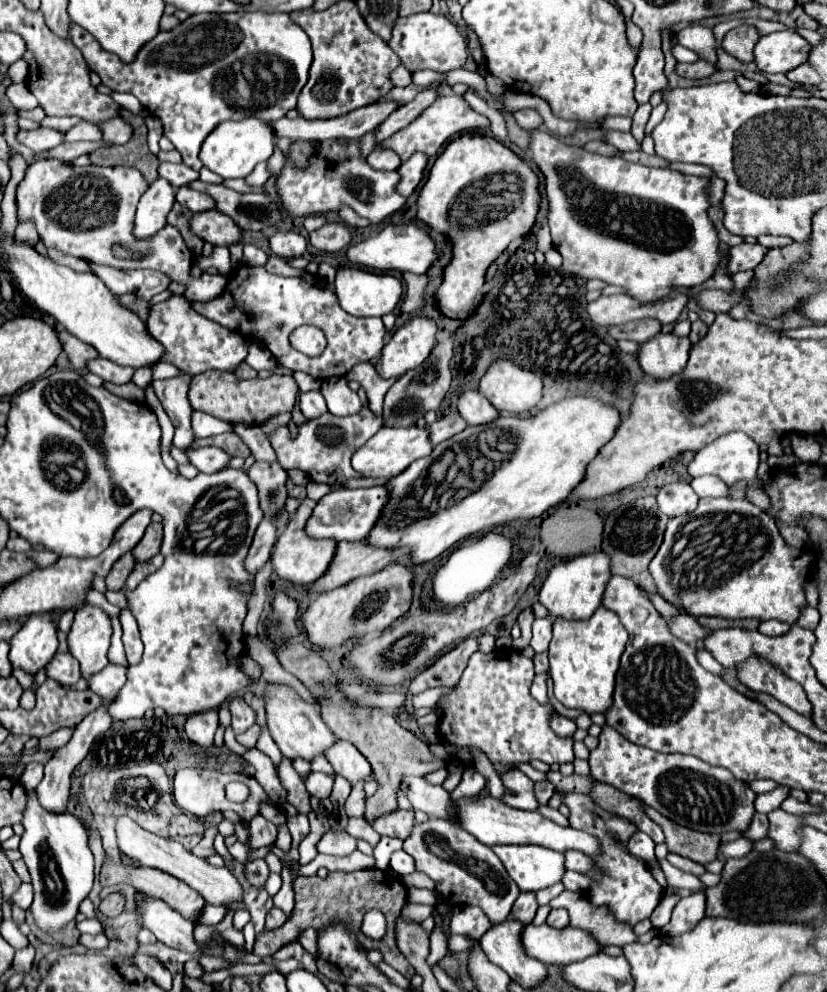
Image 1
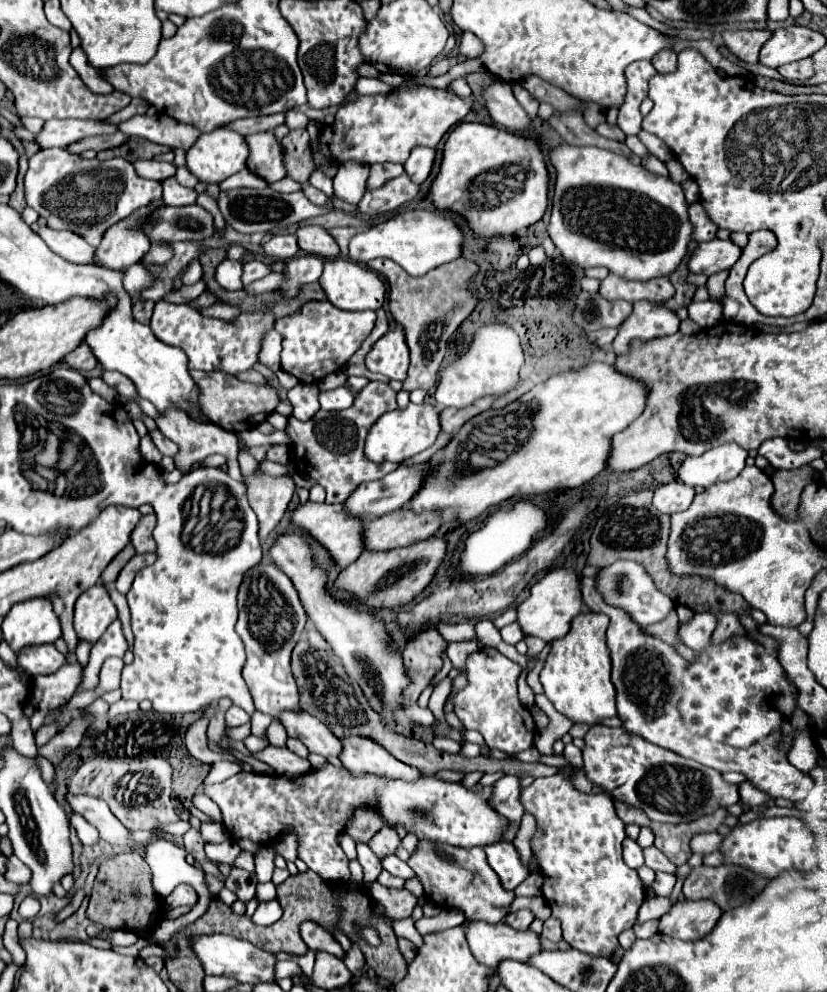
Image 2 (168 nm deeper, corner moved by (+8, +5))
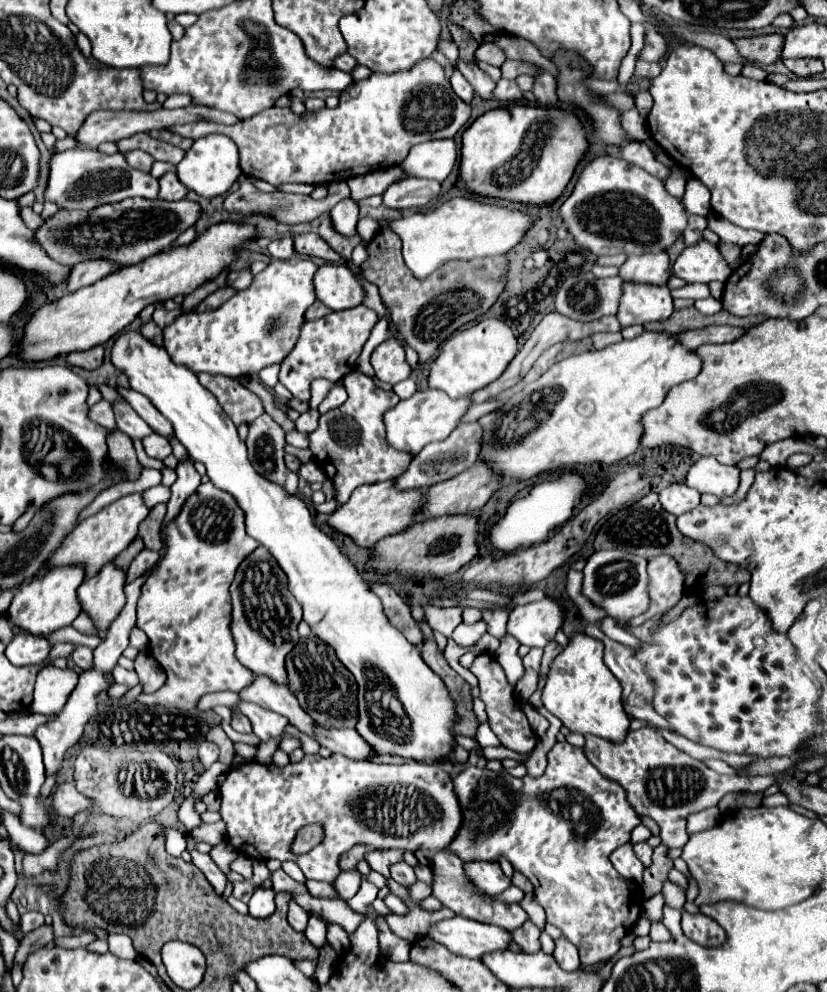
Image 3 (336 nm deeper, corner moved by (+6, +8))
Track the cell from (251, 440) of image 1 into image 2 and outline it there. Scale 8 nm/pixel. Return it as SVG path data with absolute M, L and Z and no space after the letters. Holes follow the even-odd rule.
M272 445L272 447L268 449L268 453L266 453L266 459L276 461L276 463L280 463L280 465L288 465L288 463L294 459L294 457L288 459L288 451L292 451L288 445Z

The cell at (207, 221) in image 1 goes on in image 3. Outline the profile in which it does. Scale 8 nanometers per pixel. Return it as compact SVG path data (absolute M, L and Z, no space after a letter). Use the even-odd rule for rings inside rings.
M126 198L116 204L104 204L92 212L80 210L58 210L54 216L46 218L44 224L34 232L36 240L52 260L74 268L80 260L108 260L116 266L138 264L140 260L162 252L168 248L178 234L196 224L200 218L200 204L190 200L164 202L144 200L144 198Z

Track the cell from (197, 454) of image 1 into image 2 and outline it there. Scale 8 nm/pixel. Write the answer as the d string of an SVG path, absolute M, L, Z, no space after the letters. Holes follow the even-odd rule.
M154 431L154 433L150 433L150 435L152 435L152 439L154 439L154 443L156 443L156 447L160 449L162 455L168 455L168 457L178 455L178 445L176 445L174 441L166 439L160 431Z

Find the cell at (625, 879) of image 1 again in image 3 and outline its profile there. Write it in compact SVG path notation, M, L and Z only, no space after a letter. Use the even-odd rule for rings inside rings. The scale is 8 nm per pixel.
M562 742L548 752L548 766L538 778L514 778L504 770L492 772L488 768L468 766L454 778L454 792L458 796L464 820L456 840L452 840L446 850L452 850L456 856L460 856L460 860L466 862L498 862L500 858L506 858L514 870L522 872L522 876L532 882L534 898L546 910L546 920L558 926L562 934L578 948L582 966L610 960L620 950L620 940L642 916L644 904L638 884L620 876L610 862L610 854L622 844L630 842L632 828L640 824L640 816L628 804L624 788L602 776L584 756L582 748Z

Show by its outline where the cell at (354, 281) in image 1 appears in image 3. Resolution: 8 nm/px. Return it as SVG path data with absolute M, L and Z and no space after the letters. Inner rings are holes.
M322 264L312 284L316 300L330 310L348 310L362 304L364 290L348 264Z

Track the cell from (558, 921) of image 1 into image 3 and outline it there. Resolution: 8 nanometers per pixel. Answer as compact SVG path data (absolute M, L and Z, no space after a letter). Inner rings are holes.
M564 936L556 942L556 950L554 950L554 960L560 964L560 968L564 968L566 972L574 972L580 968L580 960L578 960L578 950L574 948L574 944L570 944Z

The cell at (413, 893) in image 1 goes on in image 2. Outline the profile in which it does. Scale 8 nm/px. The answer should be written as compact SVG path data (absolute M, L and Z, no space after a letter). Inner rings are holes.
M382 871L376 881L378 881L380 885L384 885L384 887L394 887L394 889L402 889L402 887L404 887L404 881L398 879L398 877L394 877L394 875L390 875L388 871Z

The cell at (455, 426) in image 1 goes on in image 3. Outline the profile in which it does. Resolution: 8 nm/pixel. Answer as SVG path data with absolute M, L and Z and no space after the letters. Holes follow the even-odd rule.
M550 312L550 314L546 314L546 316L542 318L542 322L532 330L532 334L530 334L528 340L524 342L524 346L518 350L518 354L514 356L514 360L508 364L508 368L504 370L504 374L502 374L498 380L494 380L492 384L488 384L488 388L482 388L480 392L474 392L474 396L472 396L474 404L484 402L484 400L488 400L488 398L496 398L502 390L506 390L506 388L514 386L516 382L520 382L520 380L524 378L524 374L532 368L532 364L536 362L536 358L538 358L548 346L552 346L552 344L556 344L556 342L564 342L564 340L582 340L582 338L588 338L590 334L594 334L594 332L616 332L616 330L620 330L620 324L618 324L618 318L616 318L616 316L606 316L606 318L600 318L600 320L594 320L594 322L578 322L578 320L570 320L568 316L560 316L560 312Z

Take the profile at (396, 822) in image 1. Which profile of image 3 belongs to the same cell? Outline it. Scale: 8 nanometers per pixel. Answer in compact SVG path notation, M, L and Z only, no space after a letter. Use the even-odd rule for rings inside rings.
M384 850L384 852L366 852L366 862L370 864L372 870L376 870L378 874L382 874L384 878L390 878L390 866L400 862L404 856L402 850Z

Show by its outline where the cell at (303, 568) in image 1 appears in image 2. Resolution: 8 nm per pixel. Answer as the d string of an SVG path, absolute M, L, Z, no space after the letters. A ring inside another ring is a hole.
M306 501L300 503L294 513L290 523L298 529L304 529L310 537L314 537L332 557L332 561L344 569L350 563L354 563L358 559L358 555L362 553L362 519L354 519L350 515L346 515L342 511L342 505L328 505L328 503L314 503L314 501Z

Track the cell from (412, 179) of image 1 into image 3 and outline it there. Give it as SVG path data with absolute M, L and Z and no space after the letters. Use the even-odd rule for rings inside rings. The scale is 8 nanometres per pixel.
M452 138L444 140L430 140L416 144L408 158L404 160L404 170L408 176L416 178L432 178L444 182L456 164L458 152L456 142Z

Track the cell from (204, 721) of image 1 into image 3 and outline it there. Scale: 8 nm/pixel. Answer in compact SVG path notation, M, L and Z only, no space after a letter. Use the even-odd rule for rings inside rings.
M202 742L200 748L198 748L198 758L200 758L200 762L204 764L204 768L208 770L208 768L218 760L218 748L216 748L216 744Z

